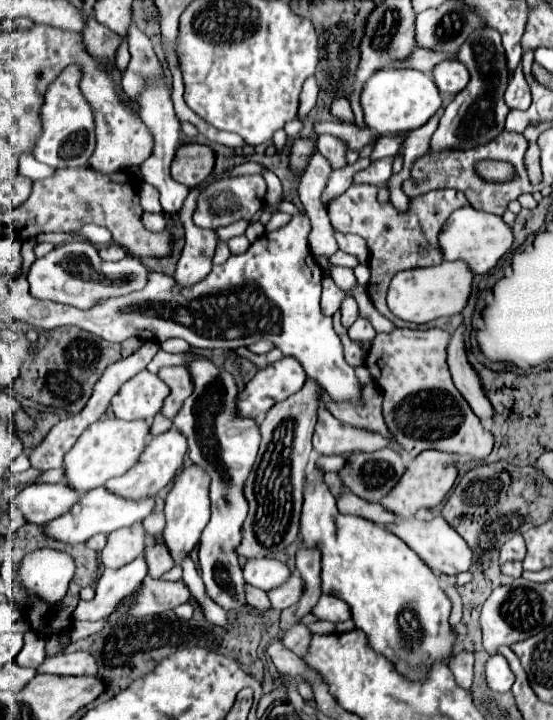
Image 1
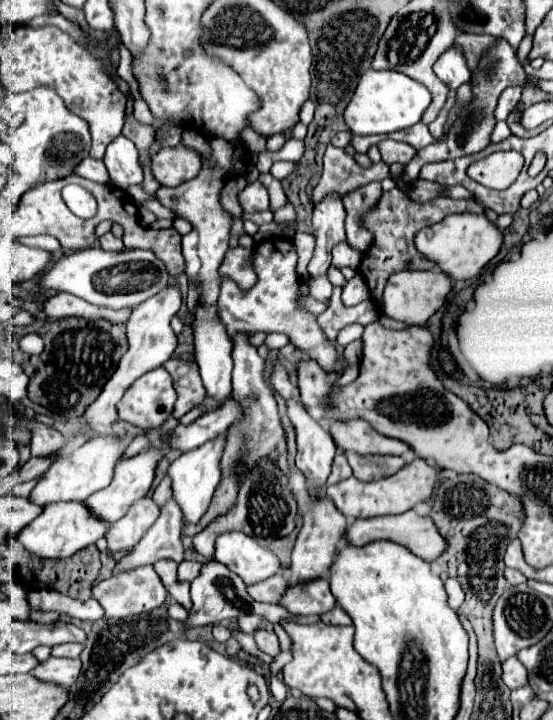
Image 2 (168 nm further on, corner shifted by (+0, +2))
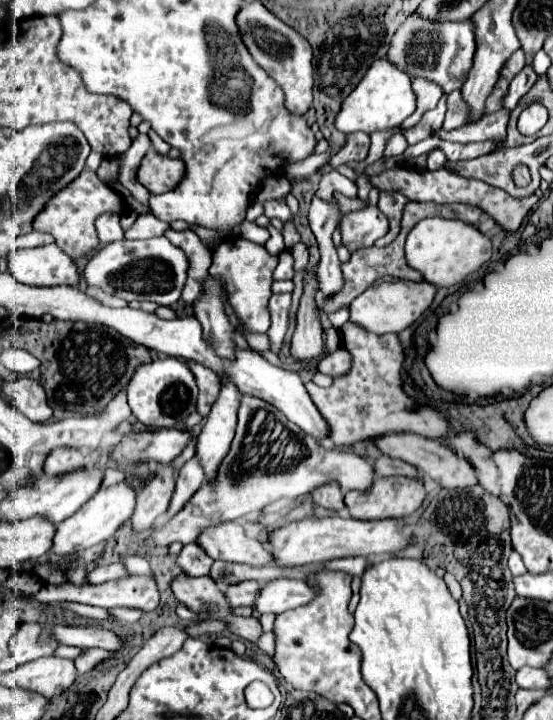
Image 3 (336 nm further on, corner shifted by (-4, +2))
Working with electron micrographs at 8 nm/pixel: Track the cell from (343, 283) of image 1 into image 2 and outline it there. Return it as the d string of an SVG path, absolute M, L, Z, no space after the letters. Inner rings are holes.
M347 241L335 245L335 249L333 249L333 265L337 265L339 269L341 267L357 269L359 263L361 263L361 257L363 257L363 253L357 251L357 249L353 249Z

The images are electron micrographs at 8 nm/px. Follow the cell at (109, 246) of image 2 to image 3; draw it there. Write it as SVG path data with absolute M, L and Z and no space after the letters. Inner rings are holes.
M107 213L107 215L99 217L99 221L95 223L95 225L97 225L99 239L101 239L103 245L123 239L123 229L121 229L121 225L119 225L119 217L121 217L121 215L111 215L111 213Z

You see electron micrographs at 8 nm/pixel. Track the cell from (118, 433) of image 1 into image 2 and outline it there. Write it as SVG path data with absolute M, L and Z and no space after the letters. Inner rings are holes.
M113 435L89 439L73 453L63 455L51 463L51 467L45 471L45 475L37 481L37 485L29 493L29 501L35 505L41 505L41 507L49 505L53 501L83 501L91 493L95 493L111 483L113 469L119 463L121 455L123 455L123 451L119 447L119 441Z

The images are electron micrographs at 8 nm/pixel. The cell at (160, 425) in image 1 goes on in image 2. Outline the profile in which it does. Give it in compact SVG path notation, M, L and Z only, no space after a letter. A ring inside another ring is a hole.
M137 435L137 437L133 439L133 443L127 447L127 451L123 453L123 459L127 459L127 457L133 457L133 455L135 455L135 451L147 449L147 445L149 445L149 439L147 439L147 435Z

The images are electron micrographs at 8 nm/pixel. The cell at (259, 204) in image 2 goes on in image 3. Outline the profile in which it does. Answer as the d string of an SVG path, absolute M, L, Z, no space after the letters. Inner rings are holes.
M269 199L269 201L265 201L263 215L267 215L269 219L271 219L271 217L277 217L277 219L281 219L281 221L287 221L287 219L293 217L283 199Z

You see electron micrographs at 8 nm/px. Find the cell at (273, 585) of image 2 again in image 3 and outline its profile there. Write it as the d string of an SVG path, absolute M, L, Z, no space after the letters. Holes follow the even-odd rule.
M243 581L243 583L231 585L225 595L227 595L231 607L241 607L241 605L253 607L259 591L261 591L261 583L257 583L257 581Z

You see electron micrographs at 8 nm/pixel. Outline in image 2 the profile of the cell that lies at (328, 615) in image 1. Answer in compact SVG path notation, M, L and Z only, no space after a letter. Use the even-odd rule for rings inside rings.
M319 577L299 585L289 585L279 599L279 605L297 615L323 615L333 609L335 597L329 589L329 581Z

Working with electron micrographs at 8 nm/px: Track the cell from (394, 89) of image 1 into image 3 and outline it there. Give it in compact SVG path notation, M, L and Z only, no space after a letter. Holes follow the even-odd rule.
M379 59L375 61L375 65L371 65L371 69L365 73L363 81L355 87L355 91L351 91L347 101L343 101L343 109L335 119L335 127L343 133L373 133L397 129L415 111L415 103L417 95L411 89L411 77L387 59Z

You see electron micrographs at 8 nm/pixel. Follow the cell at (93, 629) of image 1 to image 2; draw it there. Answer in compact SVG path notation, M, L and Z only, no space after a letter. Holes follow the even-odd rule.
M141 565L141 567L135 567L135 569L123 571L119 575L113 575L109 579L99 581L93 587L93 599L97 599L99 605L105 609L105 617L115 617L115 619L147 613L147 611L163 605L165 597L167 597L167 589L163 587L153 565Z

